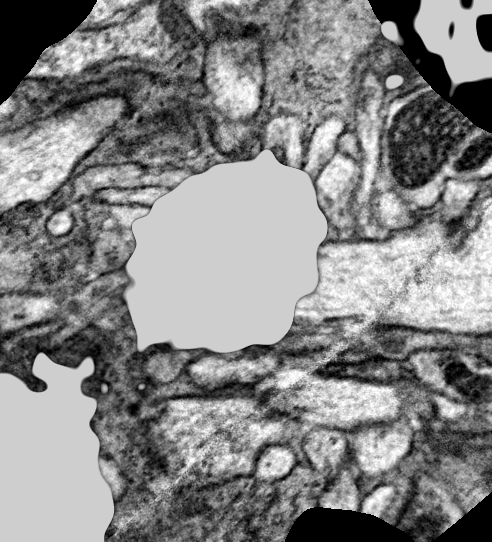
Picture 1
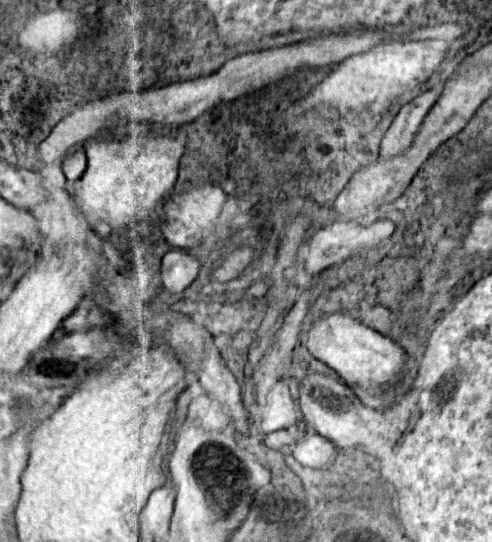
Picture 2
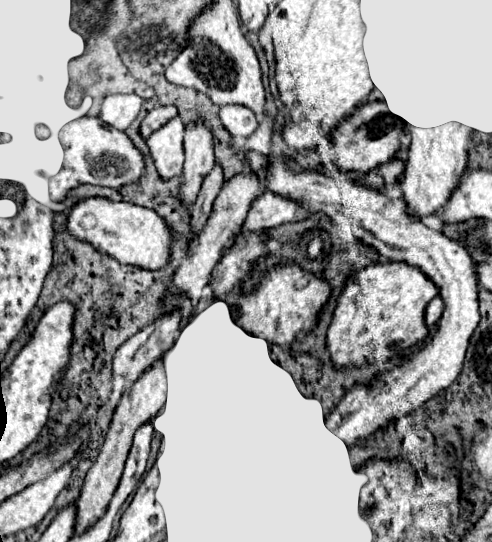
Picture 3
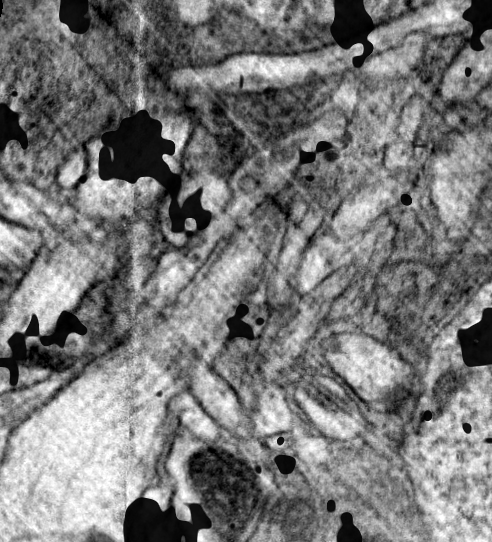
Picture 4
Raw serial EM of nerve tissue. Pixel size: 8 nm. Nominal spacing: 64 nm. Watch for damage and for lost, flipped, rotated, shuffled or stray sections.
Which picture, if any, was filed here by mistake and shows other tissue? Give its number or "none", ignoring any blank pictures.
none

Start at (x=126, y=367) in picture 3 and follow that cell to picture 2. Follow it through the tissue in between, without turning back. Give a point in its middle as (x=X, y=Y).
(x=344, y=239)

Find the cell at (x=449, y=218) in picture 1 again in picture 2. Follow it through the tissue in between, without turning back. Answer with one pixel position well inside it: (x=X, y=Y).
(x=156, y=519)

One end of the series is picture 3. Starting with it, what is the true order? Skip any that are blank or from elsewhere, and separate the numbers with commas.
3, 2, 4, 1

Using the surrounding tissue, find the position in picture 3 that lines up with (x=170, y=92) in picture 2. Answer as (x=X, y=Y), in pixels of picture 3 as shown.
(x=365, y=429)

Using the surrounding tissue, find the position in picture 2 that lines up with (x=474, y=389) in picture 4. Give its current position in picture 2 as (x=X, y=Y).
(x=478, y=384)

